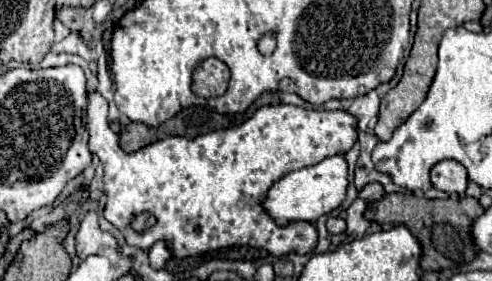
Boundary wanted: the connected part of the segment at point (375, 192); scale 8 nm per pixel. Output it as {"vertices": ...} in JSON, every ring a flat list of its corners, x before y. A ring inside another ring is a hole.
{"vertices":[[367,184,361,192,359,192,359,198,363,198,365,202,375,202,375,200,379,200,381,196,383,196,385,192,383,192,383,186,381,184]]}

